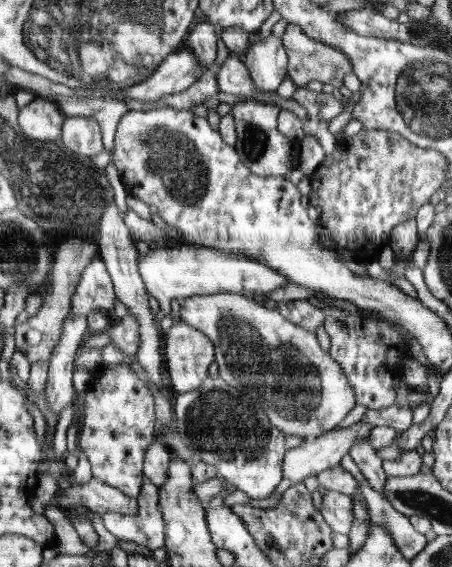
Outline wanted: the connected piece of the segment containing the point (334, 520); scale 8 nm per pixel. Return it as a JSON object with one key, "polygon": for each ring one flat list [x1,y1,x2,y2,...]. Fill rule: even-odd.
{"polygon":[[322,490,322,492,320,513,325,523,337,533,348,535,356,522,354,508,351,508,351,498,335,490]]}

